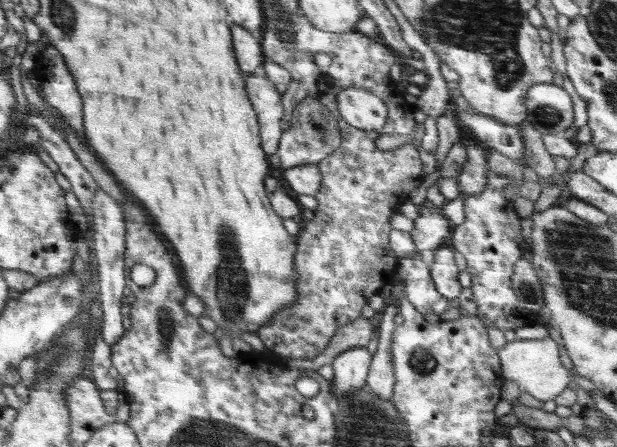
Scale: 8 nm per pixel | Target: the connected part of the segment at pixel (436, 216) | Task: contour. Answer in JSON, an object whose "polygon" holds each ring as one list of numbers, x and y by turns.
{"polygon":[[418,205,417,209,419,214,410,230,410,236,419,254,426,249,437,249,444,237,452,232,452,227,440,210,428,210,424,205]]}

